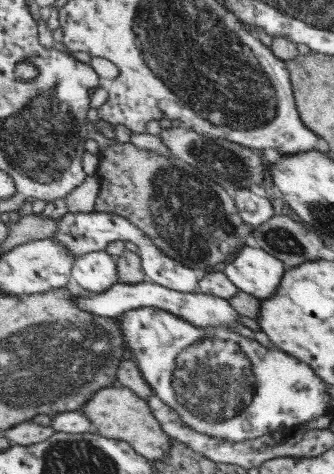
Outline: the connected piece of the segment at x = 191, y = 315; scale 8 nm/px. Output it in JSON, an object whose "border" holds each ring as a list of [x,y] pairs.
{"border":[[[149,280],[137,284],[119,282],[105,292],[85,292],[83,295],[77,295],[77,302],[84,311],[95,313],[104,317],[120,317],[122,314],[129,313],[131,310],[147,308],[159,308],[167,310],[169,314],[178,315],[179,318],[186,319],[197,327],[207,328],[207,326],[219,327],[225,326],[243,339],[251,341],[254,333],[247,327],[237,321],[237,311],[227,303],[226,299],[216,297],[215,295],[198,292],[179,292],[171,290],[169,287],[159,286]]]}

